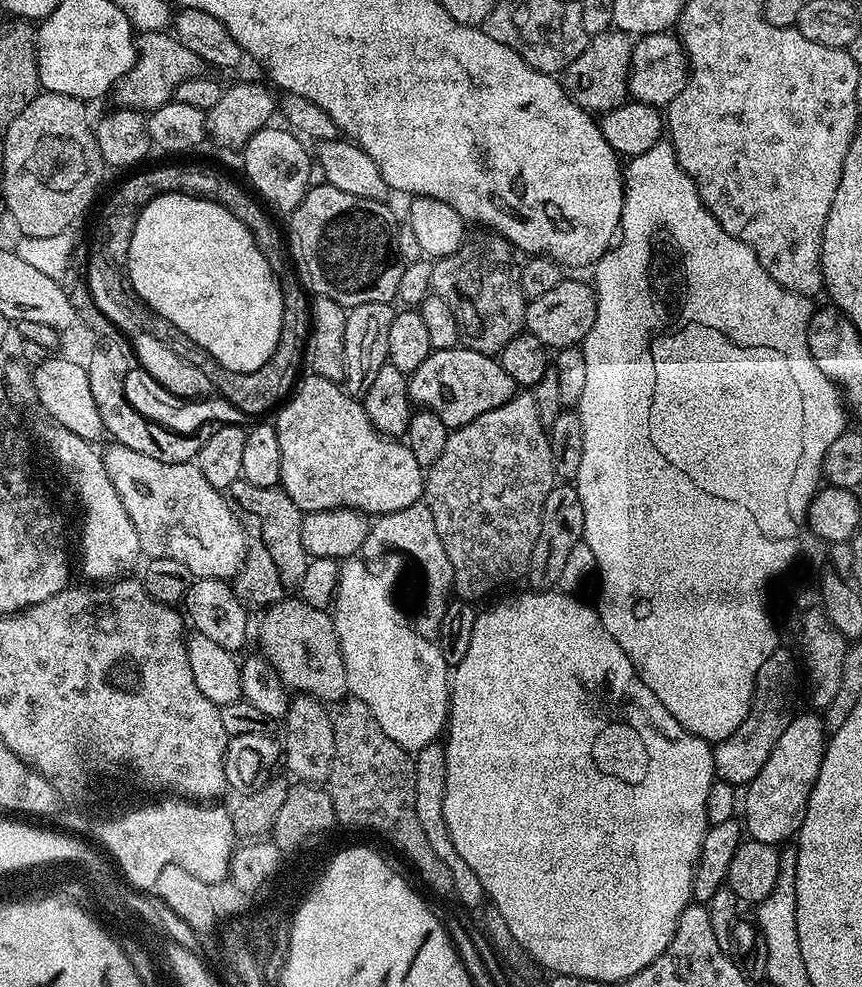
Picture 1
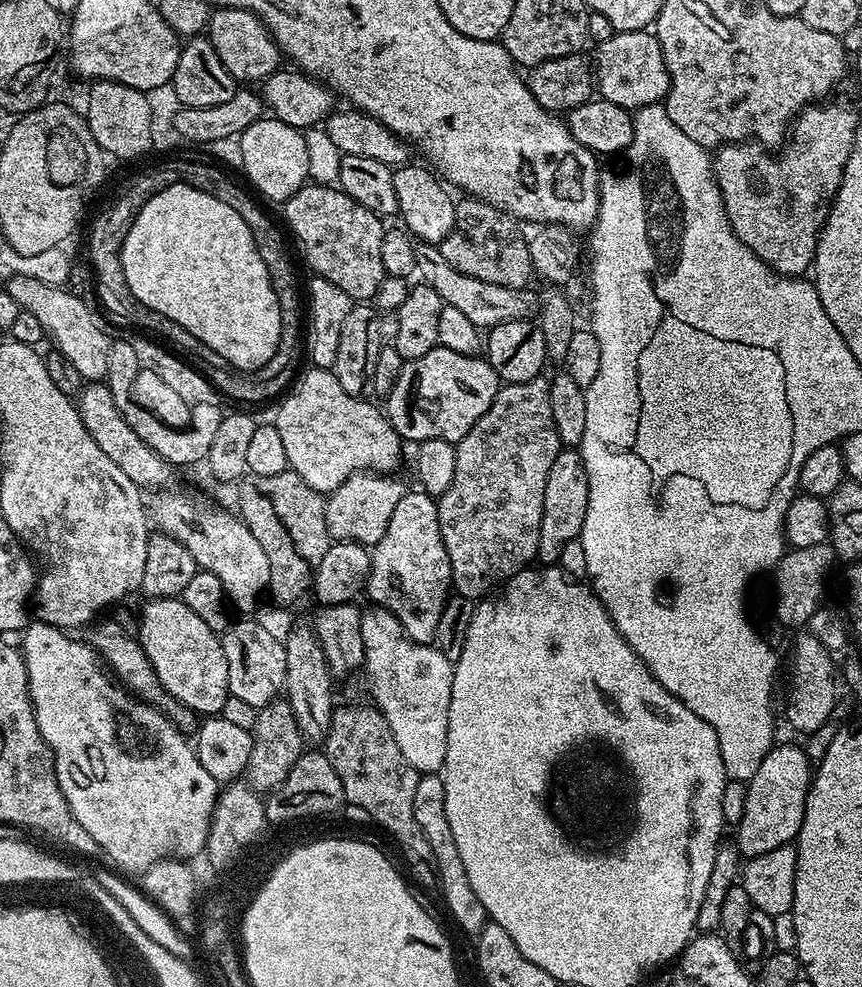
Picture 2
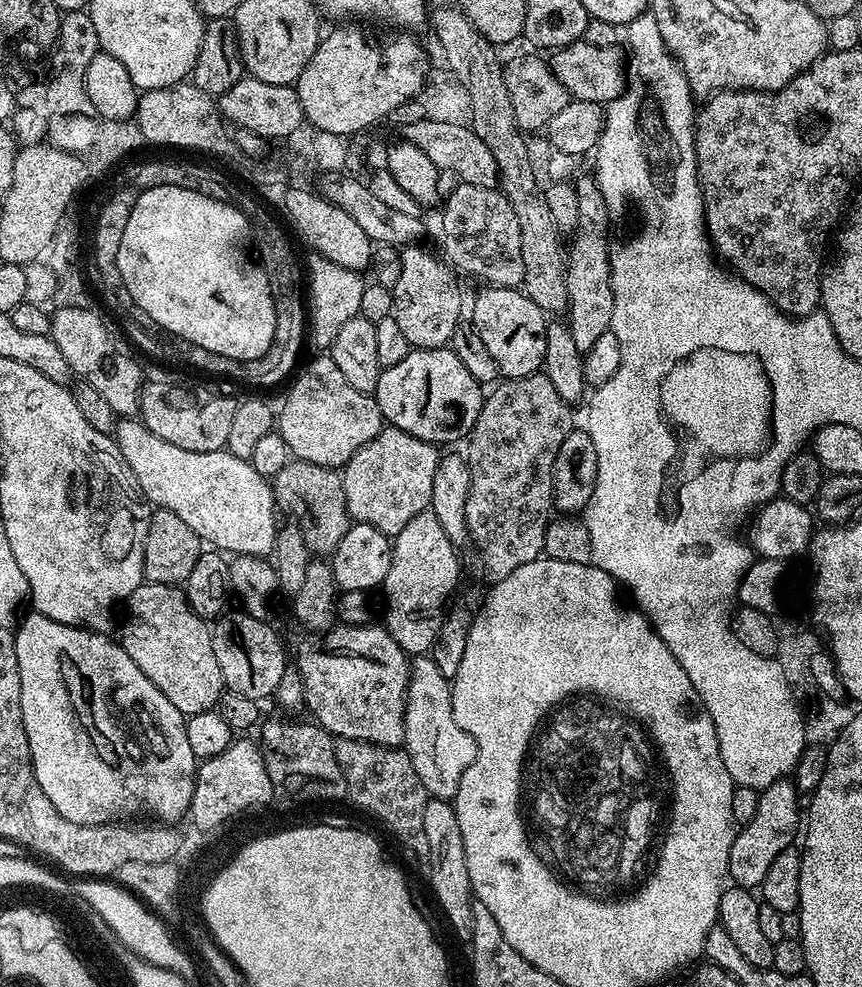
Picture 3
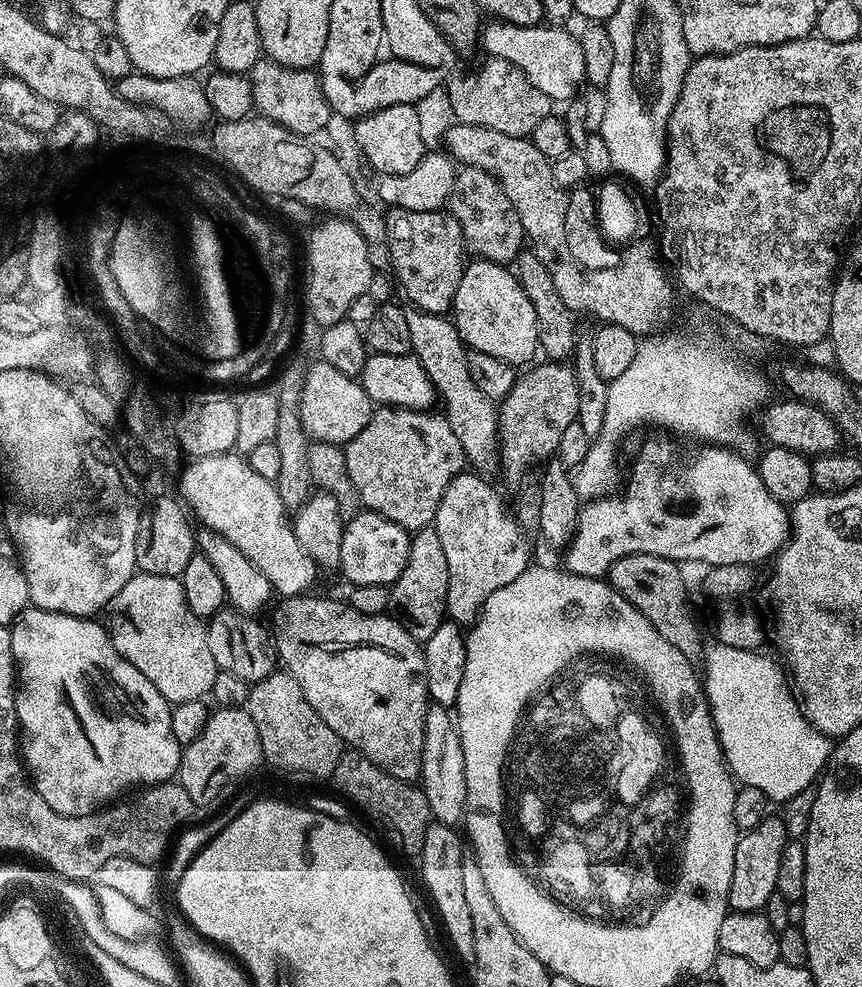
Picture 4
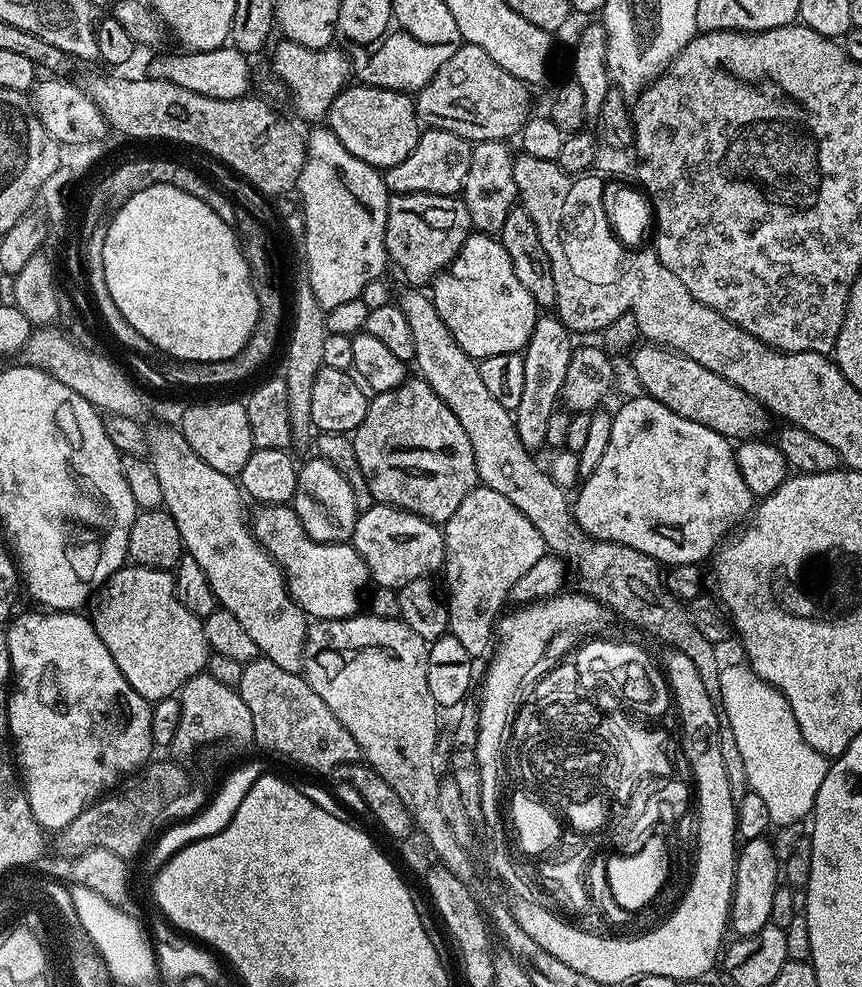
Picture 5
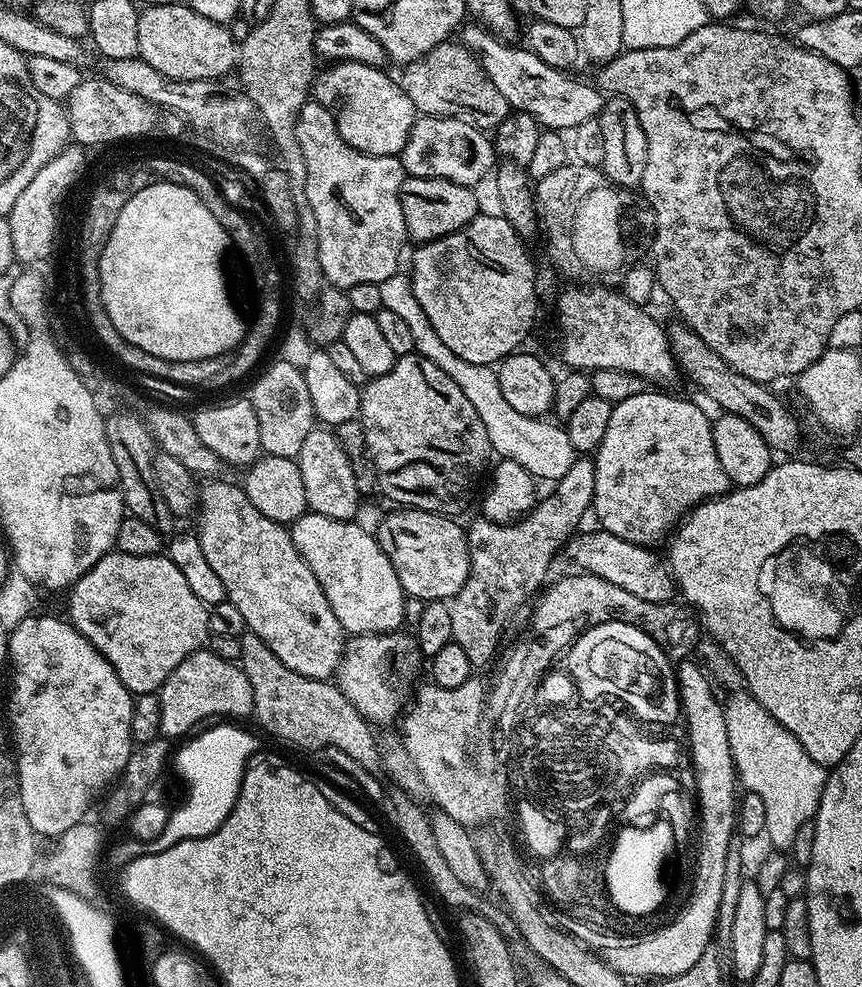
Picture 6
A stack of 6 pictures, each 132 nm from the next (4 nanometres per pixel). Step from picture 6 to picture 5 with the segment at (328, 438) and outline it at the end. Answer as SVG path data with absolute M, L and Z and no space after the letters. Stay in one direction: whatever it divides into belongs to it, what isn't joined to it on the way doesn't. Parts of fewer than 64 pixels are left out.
M319 458L311 459L305 464L299 465L296 474L296 489L292 495L290 507L298 514L302 526L310 538L327 544L343 544L351 541L358 515L354 502L354 490L350 490L350 482L346 482L346 478L342 478L342 474L338 474L338 470L334 470L334 466L330 466L330 462Z

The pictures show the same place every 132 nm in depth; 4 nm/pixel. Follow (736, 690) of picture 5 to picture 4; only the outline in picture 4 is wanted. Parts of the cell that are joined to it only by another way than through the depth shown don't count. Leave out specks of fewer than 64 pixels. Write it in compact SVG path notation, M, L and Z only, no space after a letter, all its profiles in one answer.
M719 642L713 643L713 648L711 645L705 651L702 661L702 683L728 771L740 784L762 790L770 802L783 802L794 798L794 794L802 794L802 790L813 787L819 781L828 767L834 744L805 718L785 669L775 659L772 661L763 654L760 650L735 649Z

